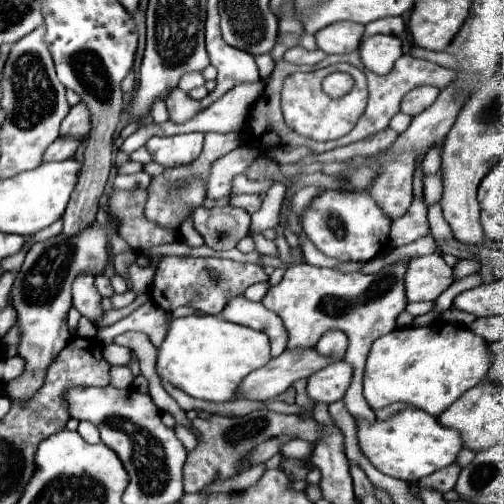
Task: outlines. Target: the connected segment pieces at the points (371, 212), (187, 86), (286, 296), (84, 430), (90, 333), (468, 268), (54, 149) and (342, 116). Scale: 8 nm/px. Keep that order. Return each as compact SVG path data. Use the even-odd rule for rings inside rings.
M325 191L321 197L315 197L307 211L303 213L303 231L315 243L315 247L337 261L371 261L379 255L389 239L391 221L385 221L385 215L365 193L347 193L347 191Z
M185 73L183 79L179 81L179 89L185 91L185 93L189 93L191 89L201 87L201 85L205 85L205 79L203 79L201 73Z
M409 261L401 263L391 263L385 265L379 273L373 275L363 275L359 279L353 279L351 273L339 273L335 269L321 269L309 263L293 265L285 271L285 277L279 285L271 287L267 295L263 297L263 305L271 311L275 311L283 323L285 329L289 331L289 343L287 347L315 347L319 341L321 333L325 329L341 329L349 337L349 347L347 347L347 361L355 367L353 381L347 389L345 395L345 407L353 417L365 419L373 423L373 409L363 397L363 369L365 369L365 359L367 353L373 345L373 341L381 335L387 335L389 331L395 329L395 319L401 311L407 307L407 297L405 297L405 271L407 271Z
M80 421L77 431L88 443L96 444L101 441L97 426L88 421Z
M82 316L78 322L77 332L80 337L95 337L97 328L91 321Z
M461 259L457 265L455 265L455 277L461 279L465 275L473 275L479 271L479 263L477 261L467 261L467 259Z
M59 137L47 151L45 151L45 161L65 161L75 155L79 149L81 139L75 137Z
M339 63L339 65L331 65L325 69L317 69L311 72L297 72L289 75L283 83L283 91L281 91L281 109L283 109L283 117L285 123L299 135L315 139L315 141L329 141L329 139L337 139L347 135L353 125L357 123L357 117L361 117L361 113L365 111L365 101L367 101L367 89L365 89L365 75L363 71L359 71L357 67L349 65L349 63ZM351 69L357 71L357 77L353 77L355 85L353 89L339 99L331 99L321 83L325 75L331 75L335 71L343 71L343 73L351 73Z

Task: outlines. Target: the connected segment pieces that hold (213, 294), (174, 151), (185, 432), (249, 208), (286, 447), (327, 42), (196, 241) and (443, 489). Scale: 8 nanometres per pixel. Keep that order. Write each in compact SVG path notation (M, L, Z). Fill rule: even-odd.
M161 257L155 269L155 279L151 287L151 299L167 313L177 307L193 307L205 313L217 315L225 309L229 299L241 295L247 287L255 283L263 283L269 277L265 275L261 265L255 263L239 263L223 257Z
M183 133L173 137L151 137L145 147L153 155L153 161L165 167L175 167L177 163L193 163L203 149L203 141L203 133Z
M175 425L175 435L181 439L181 443L185 445L187 451L193 451L193 447L197 445L197 437L193 435L193 431L189 431L185 425Z
M237 195L231 199L231 205L237 205L245 209L247 213L255 213L261 207L261 197L259 195Z
M293 439L280 445L279 451L286 458L305 458L311 451L312 445L301 439Z
M339 21L317 31L315 37L317 37L317 47L327 55L353 53L359 47L359 41L363 37L363 25L353 21L347 23Z
M187 217L187 219L181 223L179 231L181 231L181 239L183 239L187 245L191 245L191 247L201 247L201 245L203 245L203 237L193 229L191 217Z
M451 463L445 469L439 469L437 473L419 479L419 485L423 489L433 489L433 491L439 491L439 493L447 493L447 491L453 489L453 485L459 477L459 471L461 471L461 467L457 463Z

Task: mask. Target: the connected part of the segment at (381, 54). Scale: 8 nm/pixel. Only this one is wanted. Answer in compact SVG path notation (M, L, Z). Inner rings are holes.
M371 35L363 39L359 55L369 71L385 75L401 57L401 41L395 35Z

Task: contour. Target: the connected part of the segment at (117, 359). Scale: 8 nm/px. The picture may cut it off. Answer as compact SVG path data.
M111 343L105 346L103 357L109 361L109 365L129 365L129 361L131 361L130 353L129 348Z

